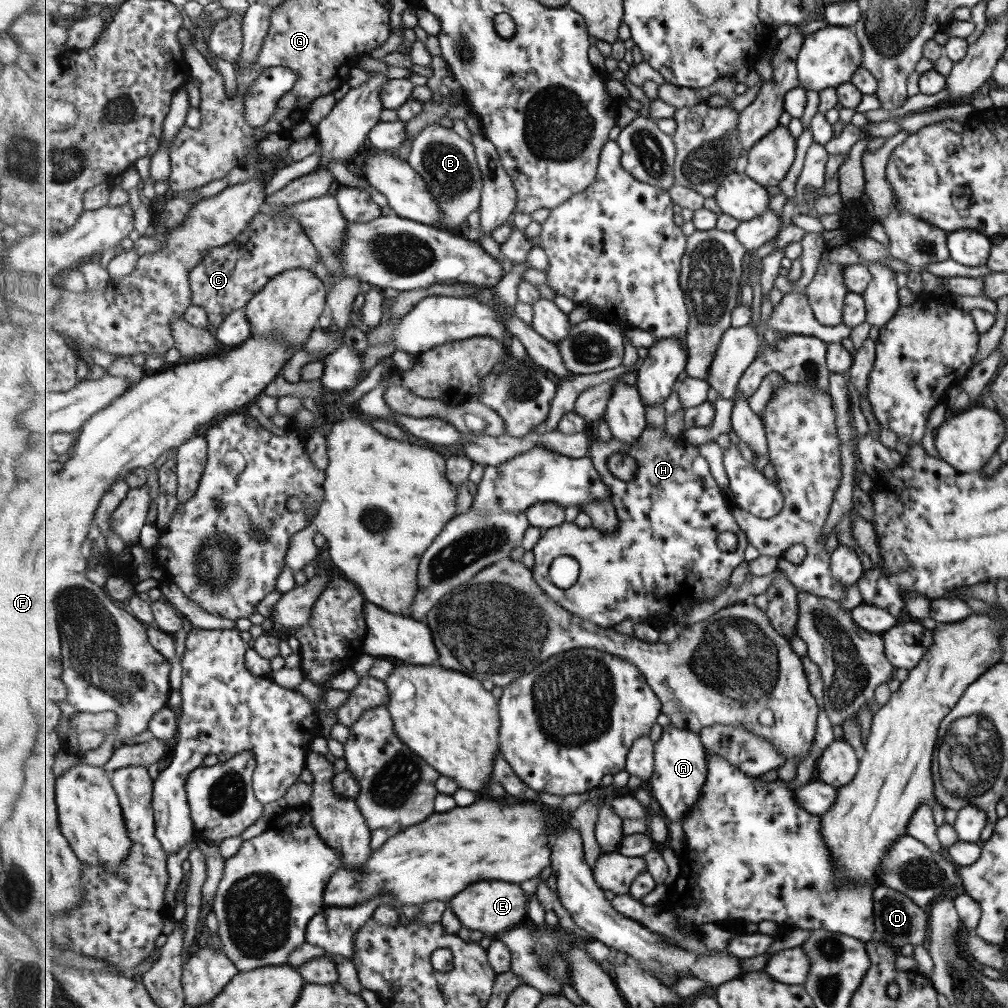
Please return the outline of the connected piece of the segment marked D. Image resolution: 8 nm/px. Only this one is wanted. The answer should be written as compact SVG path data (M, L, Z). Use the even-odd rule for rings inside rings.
M879 885L872 890L874 931L891 947L923 945L927 940L927 913L908 896Z

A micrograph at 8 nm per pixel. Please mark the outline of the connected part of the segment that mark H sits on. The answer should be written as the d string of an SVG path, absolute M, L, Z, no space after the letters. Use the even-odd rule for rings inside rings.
M648 425L639 442L635 442L633 446L613 438L609 442L603 442L596 437L591 443L589 458L603 477L602 481L611 488L612 503L619 517L619 528L615 532L602 533L595 527L581 528L575 523L565 521L543 530L532 549L535 556L532 568L535 581L568 611L599 626L610 628L630 620L634 624L649 623L659 628L673 624L680 630L687 626L682 624L683 616L718 594L726 586L725 580L729 581L733 570L745 562L745 550L750 540L733 513L737 504L734 506L735 502L723 494L719 478L712 473L709 462L703 458L697 445L689 444L685 437L682 441L675 442L665 428ZM619 451L632 454L638 462L637 479L625 482L609 471L607 462ZM723 532L734 532L738 536L739 546L735 552L723 552L719 548L719 536ZM558 556L572 556L579 560L580 576L571 588L559 588L550 580L551 565Z

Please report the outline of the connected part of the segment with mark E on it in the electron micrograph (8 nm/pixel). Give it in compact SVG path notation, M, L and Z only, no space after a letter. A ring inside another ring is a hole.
M501 880L479 882L479 884L473 884L471 888L467 888L467 892L461 892L459 896L455 896L453 912L459 916L462 926L465 928L490 935L520 926L527 918L531 918L527 896L529 895L523 892L523 888L519 884L509 884L509 882L501 882Z

